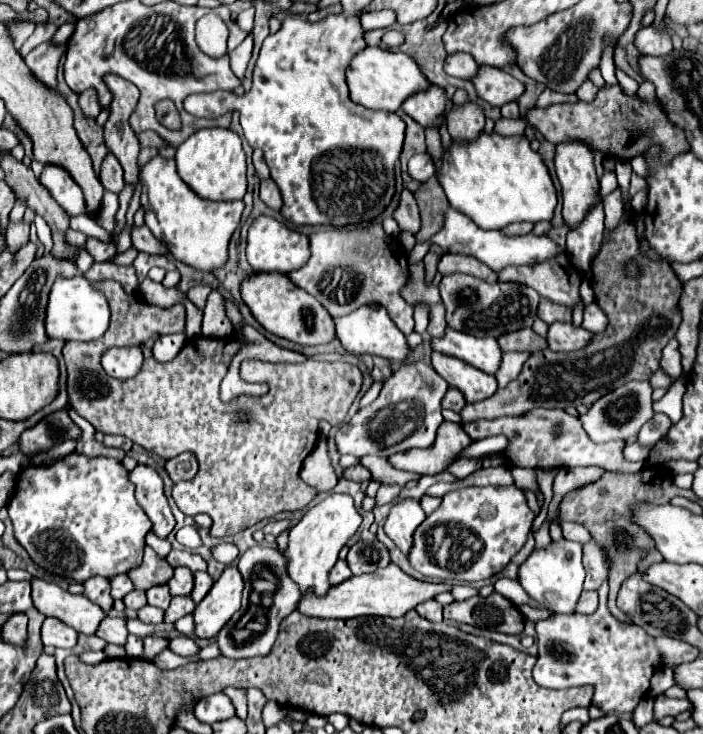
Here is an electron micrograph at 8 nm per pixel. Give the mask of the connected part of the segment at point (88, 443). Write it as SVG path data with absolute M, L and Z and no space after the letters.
M69 408L69 416L83 430L75 452L81 452L83 456L109 456L109 458L115 458L115 460L123 460L125 452L121 448L105 448L101 442L95 442L93 426L87 420L83 420L73 408Z

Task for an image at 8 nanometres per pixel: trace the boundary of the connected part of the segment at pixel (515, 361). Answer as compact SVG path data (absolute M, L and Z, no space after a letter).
M511 352L511 354L503 354L503 362L501 362L501 368L499 372L495 374L495 378L499 380L499 386L507 386L511 380L515 380L525 364L525 360L529 358L531 354L523 354L523 352Z

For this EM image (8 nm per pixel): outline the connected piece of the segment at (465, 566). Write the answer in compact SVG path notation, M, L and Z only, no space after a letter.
M515 484L449 492L443 496L441 506L413 534L409 562L421 574L441 580L487 580L499 574L523 548L533 520L535 514Z

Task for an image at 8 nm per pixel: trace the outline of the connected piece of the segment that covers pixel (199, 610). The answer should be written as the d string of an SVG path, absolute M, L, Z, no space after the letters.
M227 566L221 578L213 584L209 594L201 600L201 604L197 604L193 612L195 638L199 640L215 638L217 632L241 606L241 592L243 580L237 566Z

